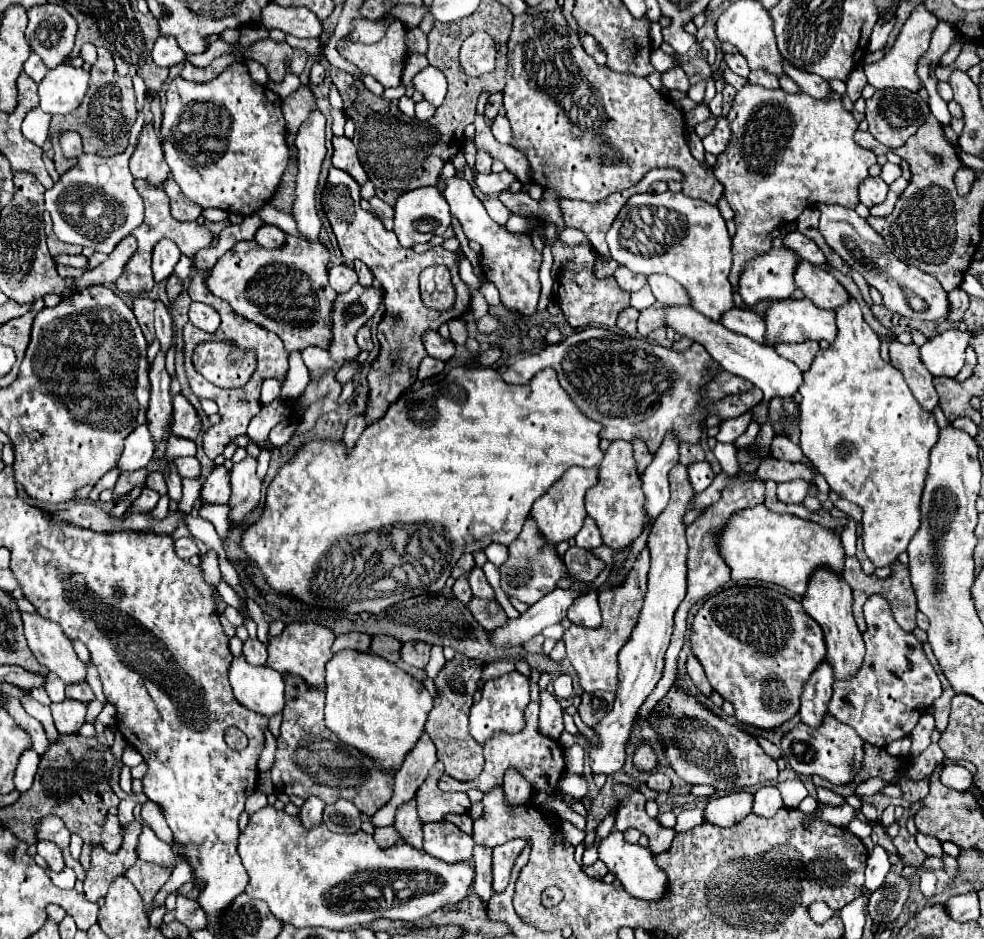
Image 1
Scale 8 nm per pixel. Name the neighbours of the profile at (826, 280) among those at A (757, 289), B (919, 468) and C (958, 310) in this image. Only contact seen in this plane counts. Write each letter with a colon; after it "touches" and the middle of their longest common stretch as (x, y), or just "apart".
A: touches (793, 275)
B: touches (843, 304)
C: apart

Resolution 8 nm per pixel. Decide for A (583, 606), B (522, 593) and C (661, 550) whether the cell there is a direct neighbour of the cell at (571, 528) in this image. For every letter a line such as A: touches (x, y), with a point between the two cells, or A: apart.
A: apart
B: touches (539, 532)
C: apart

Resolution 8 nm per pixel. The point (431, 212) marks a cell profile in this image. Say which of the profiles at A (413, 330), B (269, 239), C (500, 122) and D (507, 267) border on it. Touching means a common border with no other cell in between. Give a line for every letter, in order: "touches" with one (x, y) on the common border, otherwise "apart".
A: touches (399, 241)
B: apart
C: apart
D: touches (447, 203)

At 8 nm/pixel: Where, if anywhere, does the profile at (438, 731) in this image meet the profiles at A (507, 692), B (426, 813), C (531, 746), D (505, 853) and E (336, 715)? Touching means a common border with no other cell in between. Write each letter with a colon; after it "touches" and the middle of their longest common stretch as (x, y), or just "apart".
A: touches (469, 728)
B: touches (443, 765)
C: touches (474, 777)
D: apart
E: touches (428, 715)

